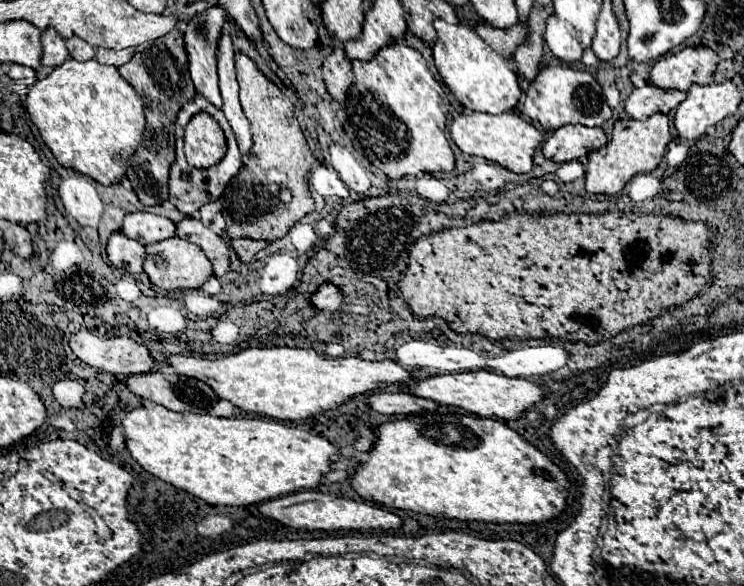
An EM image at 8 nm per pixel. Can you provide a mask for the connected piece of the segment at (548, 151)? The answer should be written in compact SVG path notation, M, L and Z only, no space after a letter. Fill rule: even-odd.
M568 124L558 128L548 142L544 142L542 152L552 162L570 162L586 156L590 150L598 150L606 144L606 134L602 128L588 128L582 124Z

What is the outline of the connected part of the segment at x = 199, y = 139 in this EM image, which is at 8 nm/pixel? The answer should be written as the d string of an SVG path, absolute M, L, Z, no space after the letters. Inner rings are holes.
M198 112L188 122L184 154L194 168L210 168L224 158L224 132L208 112Z

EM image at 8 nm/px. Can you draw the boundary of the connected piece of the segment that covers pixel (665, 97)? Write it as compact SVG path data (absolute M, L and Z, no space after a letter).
M646 84L642 88L634 88L624 102L624 108L630 118L648 120L652 114L662 112L670 114L676 106L686 98L686 92L680 90L662 90L654 84Z

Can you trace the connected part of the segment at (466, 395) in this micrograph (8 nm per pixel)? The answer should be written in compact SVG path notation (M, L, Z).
M470 370L470 372L430 376L418 382L416 386L410 386L410 392L422 398L432 398L446 406L458 406L476 416L502 418L502 420L516 420L532 404L538 404L546 394L546 390L536 382L530 382L526 378L514 378L514 376L510 378L490 370Z

